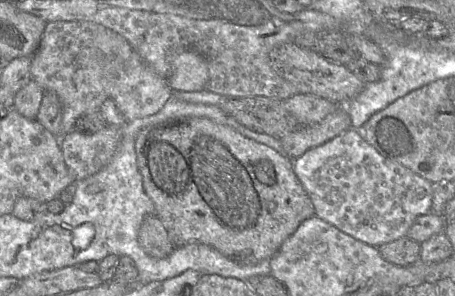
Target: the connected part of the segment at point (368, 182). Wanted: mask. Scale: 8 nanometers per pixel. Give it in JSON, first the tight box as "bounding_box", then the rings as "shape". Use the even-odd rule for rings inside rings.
{"bounding_box":[293,128,433,248],"shape":[[[355,128],[295,158],[293,168],[314,205],[316,216],[377,248],[406,237],[415,219],[431,212],[433,184],[381,156]]]}

